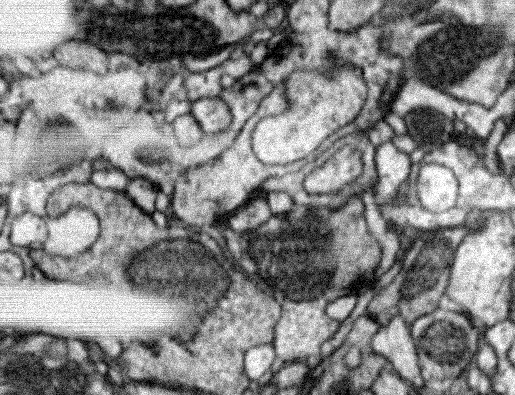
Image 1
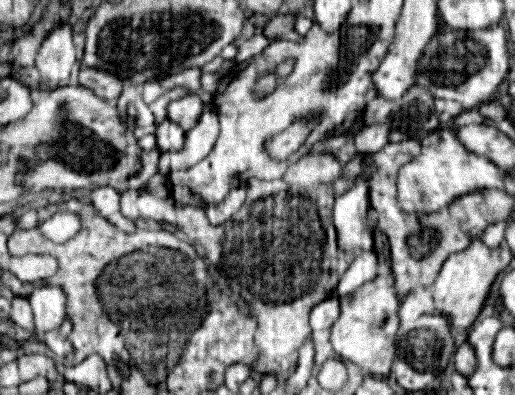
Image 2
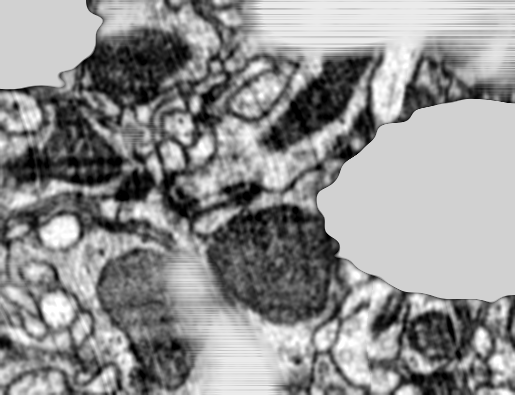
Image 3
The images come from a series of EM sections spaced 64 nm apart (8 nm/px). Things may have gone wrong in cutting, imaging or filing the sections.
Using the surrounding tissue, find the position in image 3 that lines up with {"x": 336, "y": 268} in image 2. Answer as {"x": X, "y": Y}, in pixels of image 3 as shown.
{"x": 339, "y": 291}

